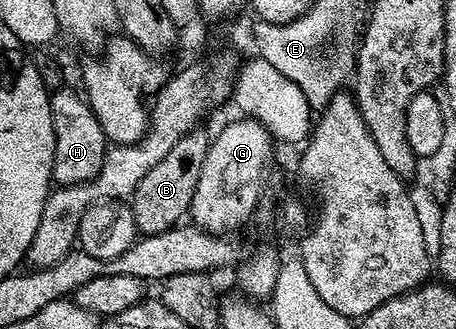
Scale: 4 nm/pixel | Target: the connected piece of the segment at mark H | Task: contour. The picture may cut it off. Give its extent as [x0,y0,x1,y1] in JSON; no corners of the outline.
[49,85,110,187]

